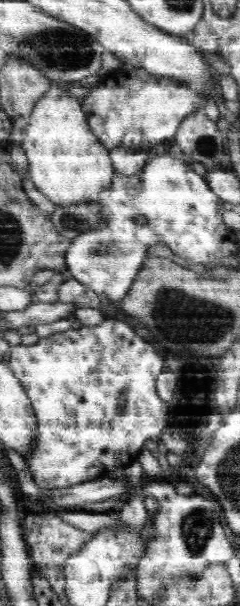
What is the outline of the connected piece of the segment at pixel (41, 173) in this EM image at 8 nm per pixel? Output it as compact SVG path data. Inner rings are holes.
M62 91L42 96L27 119L22 148L29 162L29 176L36 188L56 205L70 206L92 202L110 186L115 175L110 153L89 130L79 100Z

